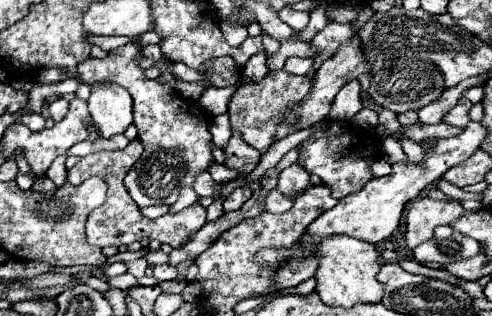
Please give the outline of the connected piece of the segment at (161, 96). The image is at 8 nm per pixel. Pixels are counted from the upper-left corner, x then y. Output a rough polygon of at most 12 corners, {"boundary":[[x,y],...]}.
{"boundary":[[139,43],[83,61],[77,79],[125,87],[145,145],[133,201],[173,205],[213,161],[209,121],[137,67]]}

